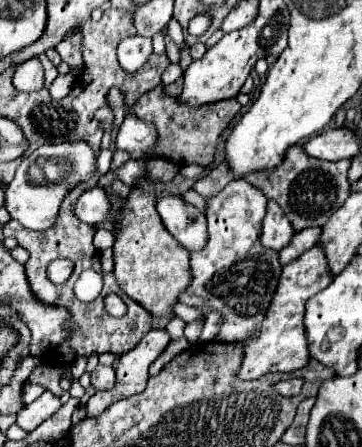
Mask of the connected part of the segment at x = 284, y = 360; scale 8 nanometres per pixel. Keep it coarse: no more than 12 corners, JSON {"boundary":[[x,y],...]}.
{"boundary":[[317,245],[283,267],[241,379],[309,363],[305,303],[335,275]]}

